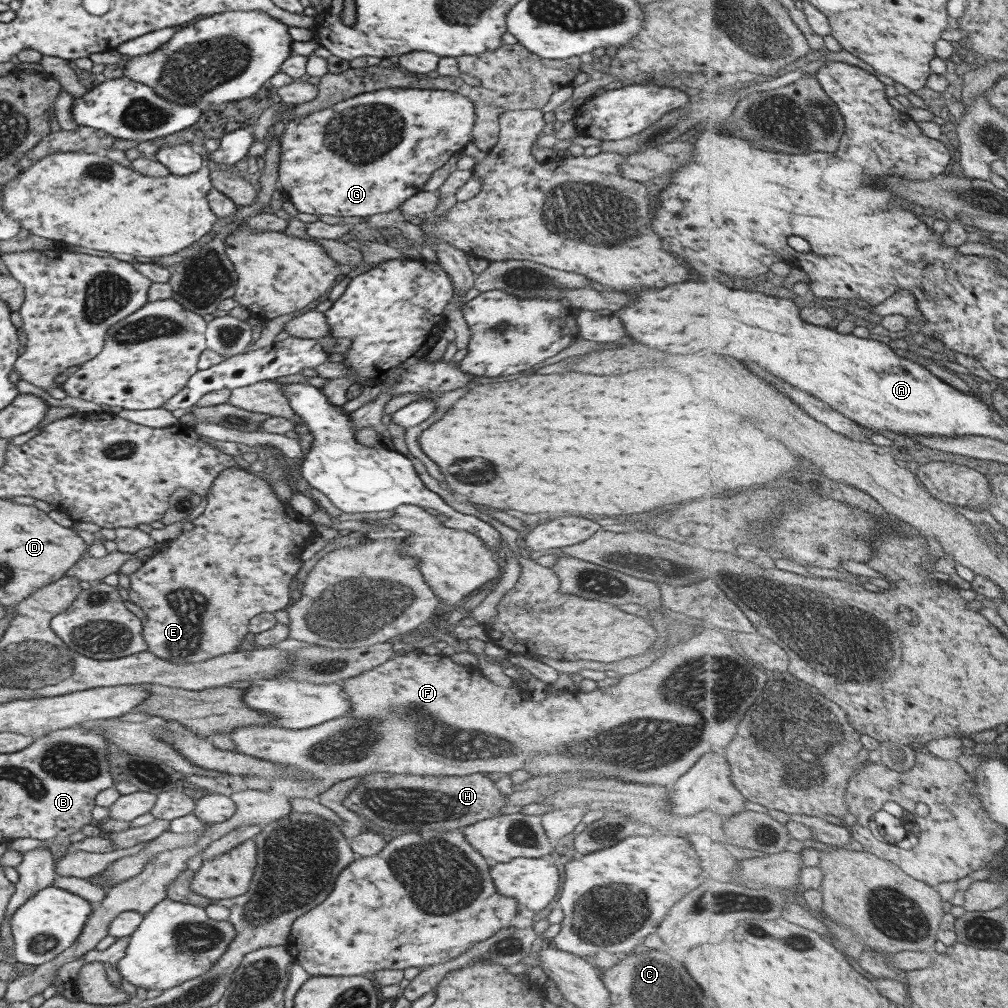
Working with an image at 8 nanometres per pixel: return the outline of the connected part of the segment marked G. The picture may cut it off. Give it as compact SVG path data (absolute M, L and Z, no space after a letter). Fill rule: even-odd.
M385 87L381 90L365 91L363 94L345 98L341 102L335 102L329 108L317 110L305 118L293 118L287 120L287 115L291 113L295 105L286 104L275 116L273 125L269 127L268 139L273 139L275 135L281 135L280 139L280 156L279 156L279 171L277 180L281 184L281 188L288 197L288 208L293 213L305 212L305 214L315 214L319 217L321 214L331 216L373 216L373 214L381 214L381 212L389 212L397 209L407 200L408 197L421 192L422 186L427 182L431 173L441 168L454 154L460 154L466 146L466 143L471 141L470 132L473 122L476 118L473 110L473 103L465 98L464 94L459 94L450 90L436 89L415 89L413 87Z

